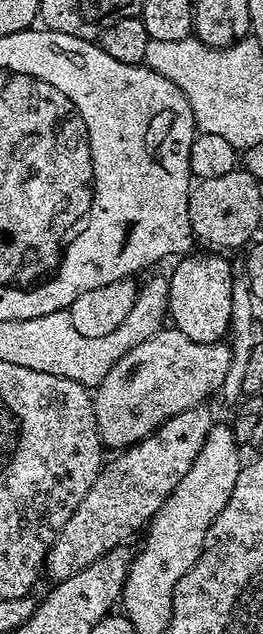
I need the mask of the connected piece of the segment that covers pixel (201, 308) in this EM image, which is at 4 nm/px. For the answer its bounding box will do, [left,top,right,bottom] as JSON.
[169,251,235,343]

